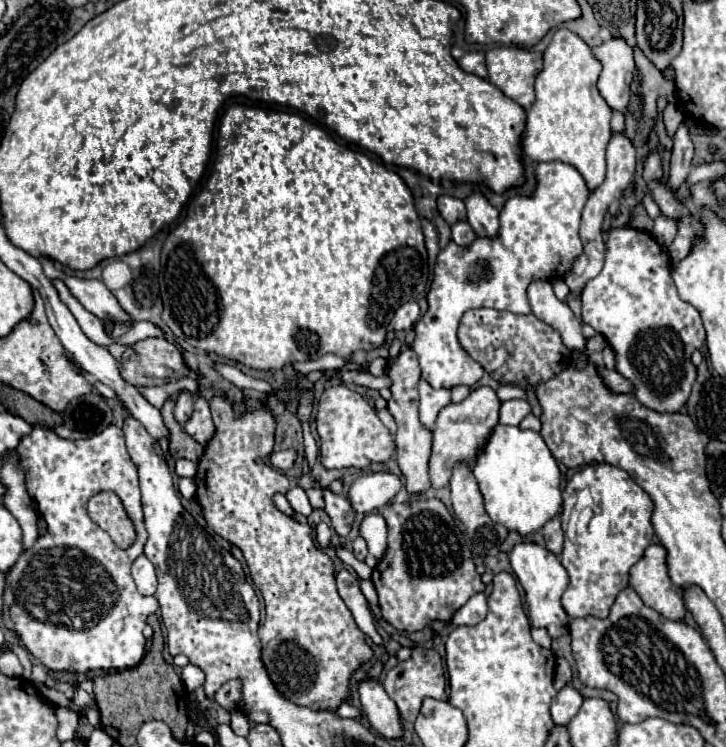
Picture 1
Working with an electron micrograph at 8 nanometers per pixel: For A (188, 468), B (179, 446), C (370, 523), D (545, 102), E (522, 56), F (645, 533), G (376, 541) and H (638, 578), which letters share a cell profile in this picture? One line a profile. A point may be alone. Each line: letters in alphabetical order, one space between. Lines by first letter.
A
B
C G
D
E
F
H

